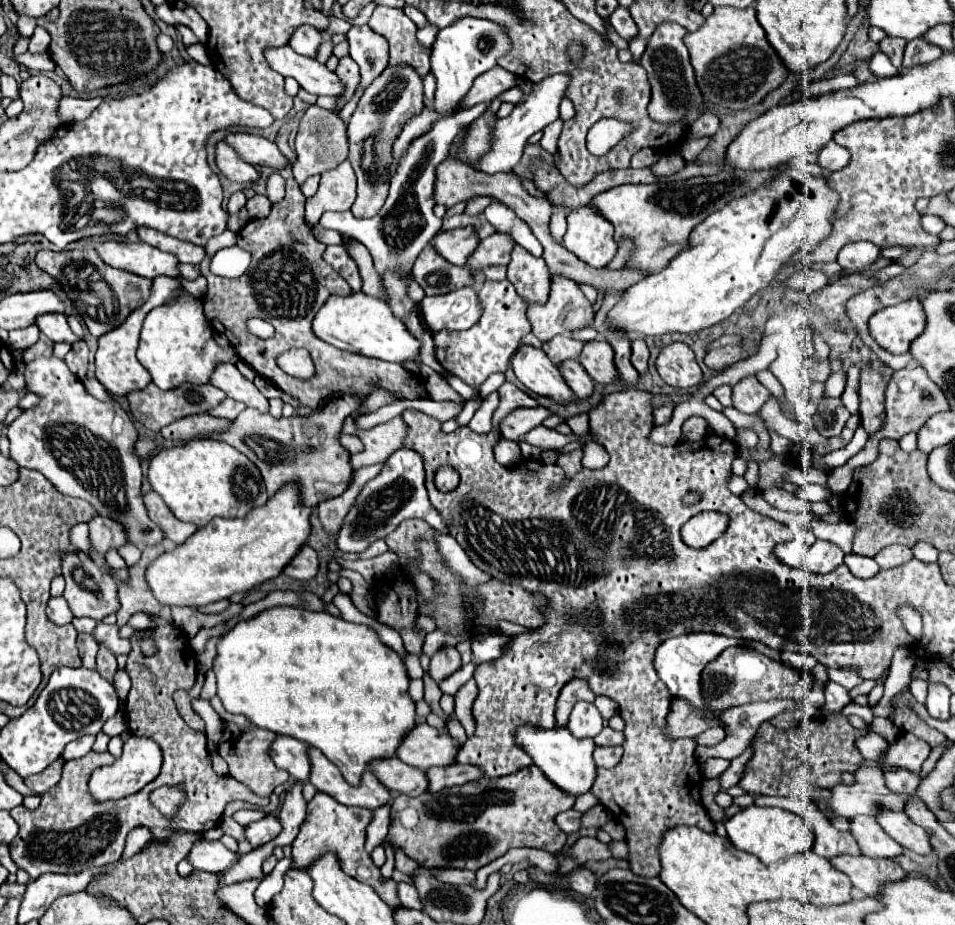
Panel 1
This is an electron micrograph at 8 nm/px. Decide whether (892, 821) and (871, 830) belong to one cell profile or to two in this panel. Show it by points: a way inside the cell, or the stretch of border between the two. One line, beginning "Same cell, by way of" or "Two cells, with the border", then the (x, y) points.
Two cells, with the border (877, 817), (878, 824), (883, 826), (884, 832), (905, 849)

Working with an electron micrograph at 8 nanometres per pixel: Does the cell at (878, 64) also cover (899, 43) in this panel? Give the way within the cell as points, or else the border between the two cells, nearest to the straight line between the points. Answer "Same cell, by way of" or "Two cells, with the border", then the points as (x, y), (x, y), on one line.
Two cells, with the border (880, 51), (884, 52), (884, 54), (886, 54), (886, 56), (890, 58), (890, 62), (897, 69), (899, 69)

